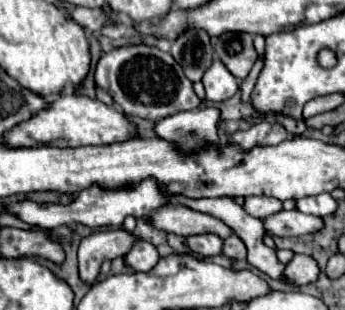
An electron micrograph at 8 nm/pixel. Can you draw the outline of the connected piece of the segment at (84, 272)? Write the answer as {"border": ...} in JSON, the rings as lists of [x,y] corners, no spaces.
{"border":[[[109,229],[109,231],[97,231],[89,237],[81,239],[77,259],[79,259],[79,277],[85,285],[93,285],[101,263],[105,259],[117,259],[125,257],[131,251],[131,245],[135,245],[139,237],[129,233],[127,229]]]}

